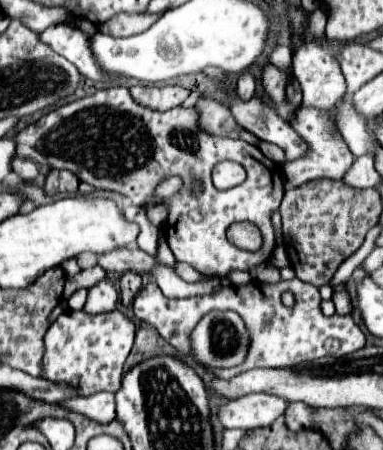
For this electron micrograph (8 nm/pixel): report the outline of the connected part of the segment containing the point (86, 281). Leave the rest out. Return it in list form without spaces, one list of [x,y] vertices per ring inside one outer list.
[[[95,265],[95,267],[91,267],[91,269],[83,269],[83,271],[79,271],[79,273],[73,275],[73,277],[67,277],[65,291],[63,291],[63,299],[67,301],[77,289],[81,289],[81,287],[89,289],[89,287],[93,287],[95,283],[99,283],[101,279],[105,279],[105,271],[103,271],[103,267],[99,267],[99,265]]]

